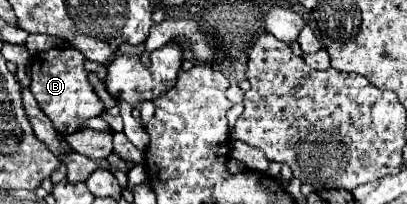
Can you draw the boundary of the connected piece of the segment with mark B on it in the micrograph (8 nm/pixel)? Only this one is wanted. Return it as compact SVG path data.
M54 47L32 57L32 95L36 97L40 109L48 115L56 131L62 135L76 133L78 127L92 117L98 117L104 111L102 99L96 95L88 73L84 69L84 55L74 47Z

